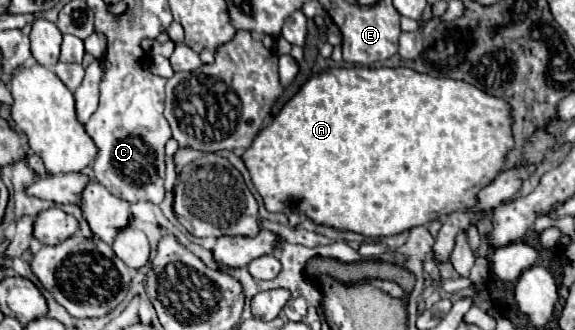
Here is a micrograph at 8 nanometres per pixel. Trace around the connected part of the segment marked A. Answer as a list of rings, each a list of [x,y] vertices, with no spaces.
[[[351,66],[351,68],[329,68],[321,74],[311,76],[301,90],[281,108],[281,112],[273,118],[269,126],[265,126],[251,146],[243,152],[241,160],[245,162],[251,182],[255,190],[261,194],[265,208],[269,212],[303,212],[309,220],[315,224],[331,226],[337,230],[351,230],[357,234],[363,234],[367,238],[383,238],[383,236],[395,236],[401,232],[407,232],[415,226],[423,226],[431,220],[437,220],[441,216],[447,216],[457,210],[465,210],[475,204],[475,196],[481,188],[485,188],[493,178],[501,172],[507,152],[513,148],[513,136],[511,136],[511,116],[509,106],[495,98],[485,94],[473,84],[467,84],[463,80],[451,80],[451,78],[431,78],[427,74],[419,74],[411,68],[367,68],[367,66]]]

